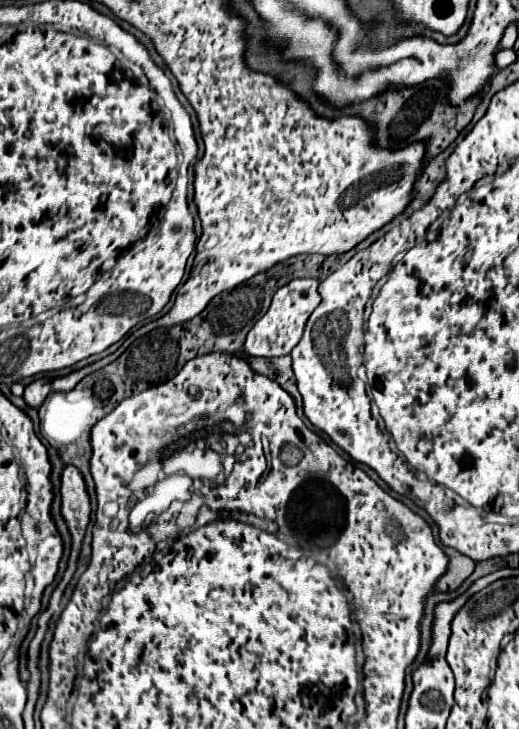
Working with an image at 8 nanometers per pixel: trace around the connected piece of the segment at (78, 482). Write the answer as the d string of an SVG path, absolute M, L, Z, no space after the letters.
M64 466L62 470L62 478L60 478L60 494L62 494L62 506L60 506L60 514L72 534L72 546L70 546L70 556L68 556L68 568L64 570L56 590L54 590L54 600L58 600L68 584L68 580L72 578L74 570L76 570L76 560L80 554L80 544L90 520L90 500L86 494L86 484L82 474L74 468L74 466Z

